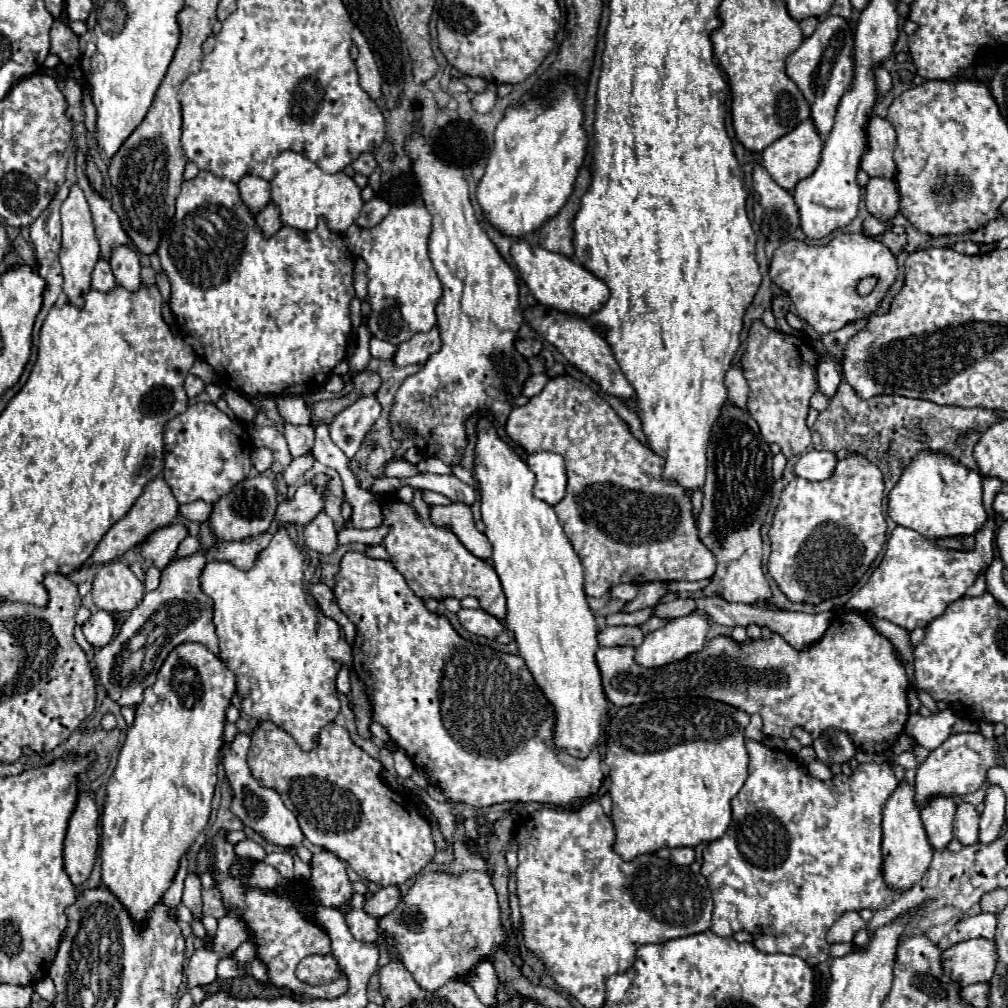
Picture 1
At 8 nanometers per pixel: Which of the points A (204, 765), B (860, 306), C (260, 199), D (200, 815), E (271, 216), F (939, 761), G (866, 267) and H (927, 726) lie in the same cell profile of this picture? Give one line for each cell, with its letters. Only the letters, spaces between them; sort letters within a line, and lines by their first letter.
A D
B G
C
E
F
H

